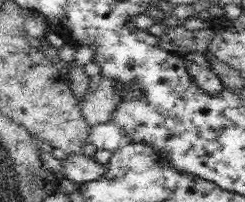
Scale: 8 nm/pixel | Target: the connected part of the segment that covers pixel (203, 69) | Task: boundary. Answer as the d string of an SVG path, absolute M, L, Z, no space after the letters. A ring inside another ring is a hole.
M192 50L184 54L184 62L198 88L212 96L218 96L224 88L223 82L212 71L210 61L204 55L205 53Z

